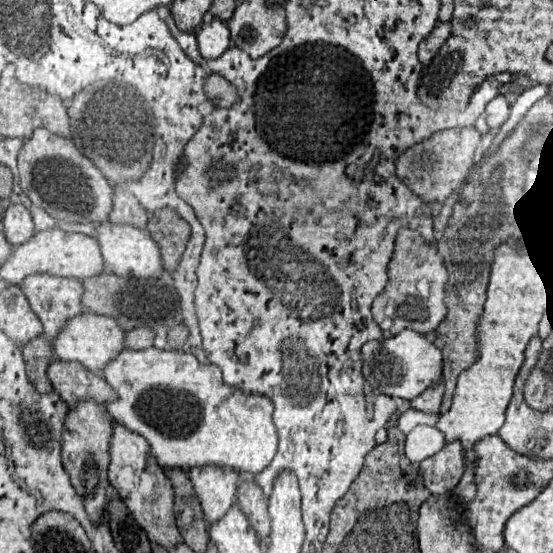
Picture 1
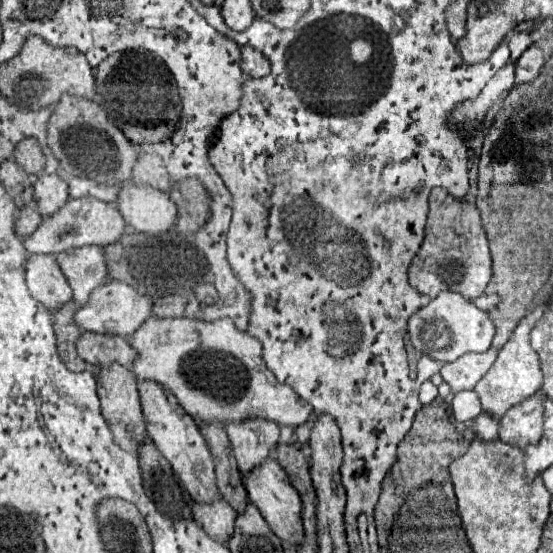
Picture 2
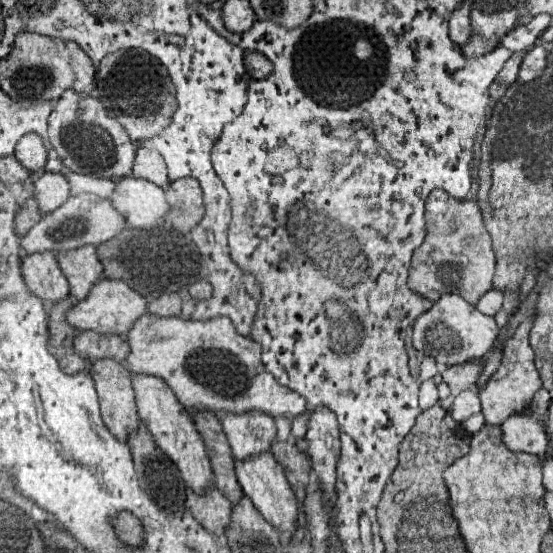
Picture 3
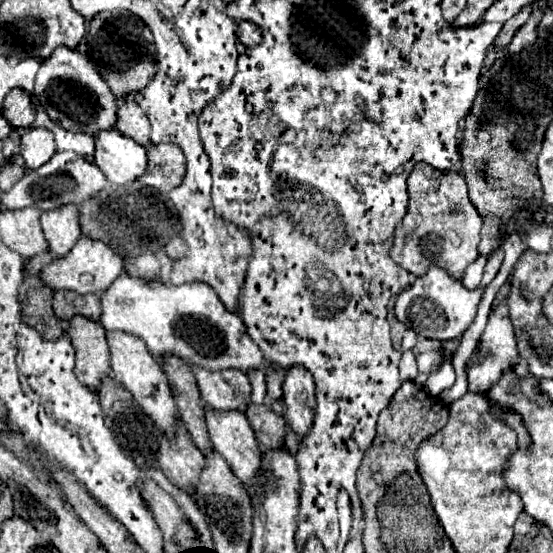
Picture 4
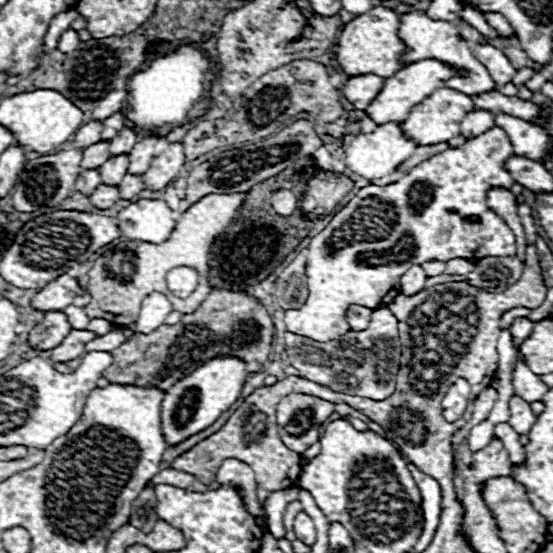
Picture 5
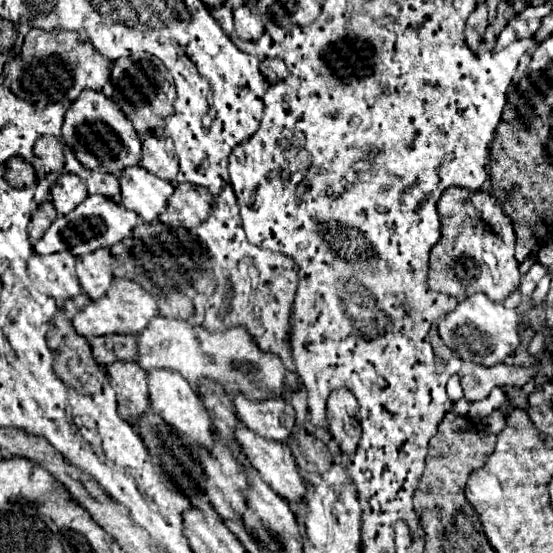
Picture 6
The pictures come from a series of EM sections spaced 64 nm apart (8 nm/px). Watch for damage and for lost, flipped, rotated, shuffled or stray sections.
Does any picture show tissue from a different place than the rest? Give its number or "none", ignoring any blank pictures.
5

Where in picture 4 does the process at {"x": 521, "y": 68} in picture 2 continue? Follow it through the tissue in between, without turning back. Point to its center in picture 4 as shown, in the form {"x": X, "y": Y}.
{"x": 526, "y": 36}

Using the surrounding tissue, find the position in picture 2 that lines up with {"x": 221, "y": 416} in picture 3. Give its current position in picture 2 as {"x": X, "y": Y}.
{"x": 221, "y": 416}

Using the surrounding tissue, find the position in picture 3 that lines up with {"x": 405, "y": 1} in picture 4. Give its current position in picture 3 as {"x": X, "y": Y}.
{"x": 416, "y": 31}

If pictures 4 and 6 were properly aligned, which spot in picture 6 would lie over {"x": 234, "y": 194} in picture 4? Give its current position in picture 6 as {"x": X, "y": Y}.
{"x": 267, "y": 229}

